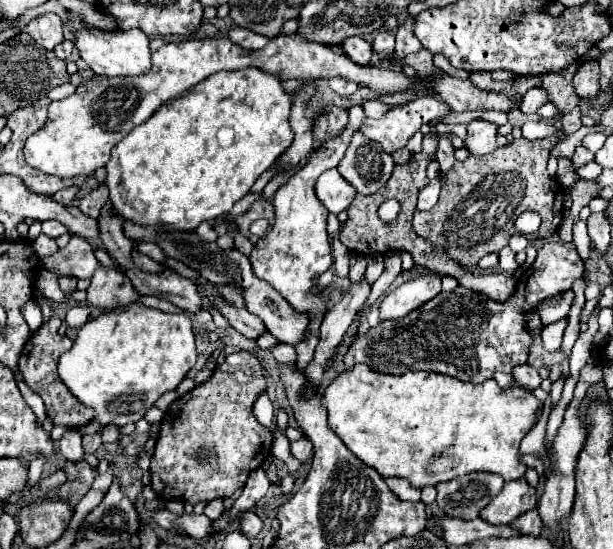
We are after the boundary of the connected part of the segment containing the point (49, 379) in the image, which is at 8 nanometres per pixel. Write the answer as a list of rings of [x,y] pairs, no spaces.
[[[52,317],[48,323],[44,323],[38,331],[32,333],[32,337],[28,339],[28,343],[24,345],[22,355],[20,355],[20,373],[22,373],[24,381],[42,397],[46,411],[52,417],[54,425],[80,427],[94,419],[94,411],[90,407],[78,403],[78,399],[74,399],[74,395],[70,395],[68,387],[62,383],[62,379],[56,371],[60,355],[72,347],[72,339],[58,333],[60,325],[62,325],[62,321],[58,317]]]

